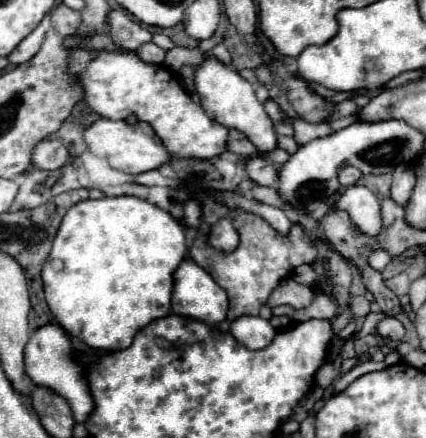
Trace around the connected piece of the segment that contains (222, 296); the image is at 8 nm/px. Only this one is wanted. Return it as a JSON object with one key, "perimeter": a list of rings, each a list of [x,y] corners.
{"perimeter":[[[191,258],[175,270],[175,292],[173,292],[173,312],[179,316],[189,316],[205,324],[219,324],[227,318],[229,300],[223,288]]]}

